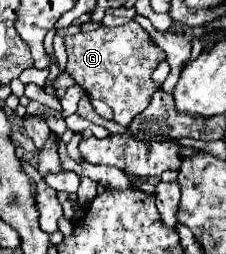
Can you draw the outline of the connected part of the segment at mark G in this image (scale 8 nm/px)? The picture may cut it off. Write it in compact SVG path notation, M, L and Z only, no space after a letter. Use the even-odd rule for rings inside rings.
M135 20L123 24L123 26L113 26L113 28L97 28L93 32L79 32L75 36L67 36L65 38L65 44L67 44L67 72L73 76L73 80L77 84L81 84L87 94L91 98L99 98L103 100L107 106L111 106L113 114L115 114L115 122L127 126L133 116L137 116L139 112L143 112L151 100L151 94L159 88L153 80L151 80L151 74L153 70L157 68L157 64L161 60L165 60L165 52L151 44L151 38L147 34L147 30L143 30Z

